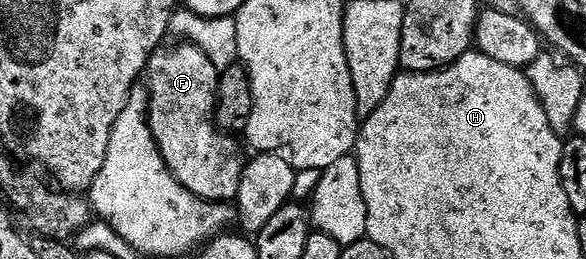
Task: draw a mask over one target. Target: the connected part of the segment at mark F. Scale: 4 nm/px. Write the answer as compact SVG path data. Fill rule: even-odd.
M178 43L175 49L166 48L162 47L151 53L150 63L144 74L144 85L148 90L148 124L160 155L171 175L192 195L205 201L233 202L240 189L244 158L242 159L241 147L234 142L237 140L231 134L223 133L214 124L220 70L195 45Z

